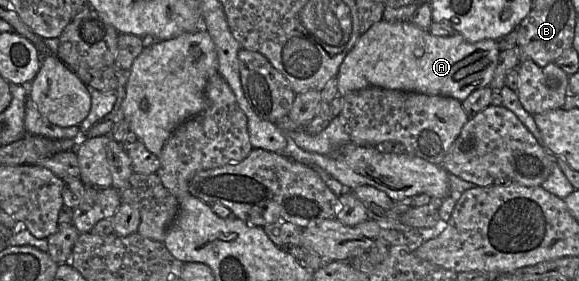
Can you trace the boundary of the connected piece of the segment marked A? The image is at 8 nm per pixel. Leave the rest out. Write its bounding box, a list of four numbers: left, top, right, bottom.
[337,20,500,102]

